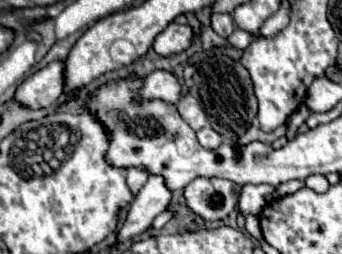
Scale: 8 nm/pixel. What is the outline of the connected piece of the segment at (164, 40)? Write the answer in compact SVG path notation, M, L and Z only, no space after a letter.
M171 22L153 42L153 50L159 56L171 56L187 50L193 42L193 30L191 26L179 26Z

